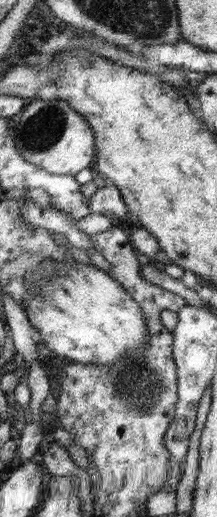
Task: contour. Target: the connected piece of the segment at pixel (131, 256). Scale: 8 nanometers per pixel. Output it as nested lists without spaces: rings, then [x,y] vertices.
[[[115,223],[111,229],[105,232],[91,235],[90,239],[94,242],[94,248],[104,255],[105,260],[111,264],[111,276],[121,283],[121,286],[131,295],[134,302],[141,306],[141,310],[146,318],[146,325],[148,326],[151,335],[161,333],[163,324],[159,314],[163,310],[170,310],[178,312],[181,308],[186,306],[185,299],[174,292],[165,290],[160,286],[147,282],[140,273],[139,260],[137,259],[137,251],[130,245],[130,238],[128,237],[128,226],[121,223]]]

